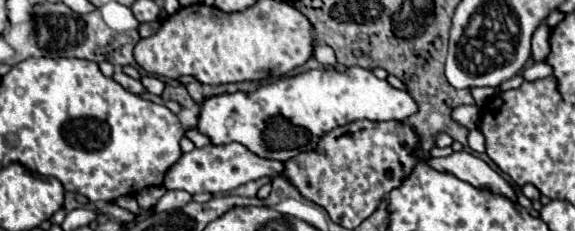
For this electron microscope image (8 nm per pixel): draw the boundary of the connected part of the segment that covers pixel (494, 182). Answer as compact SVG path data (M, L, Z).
M466 150L452 152L446 158L428 158L426 164L430 164L432 168L436 168L440 172L450 172L456 178L470 182L472 186L490 188L498 194L504 194L510 200L516 200L516 194L510 188L510 184L498 172L494 172L484 160L480 160L478 156L474 156Z

